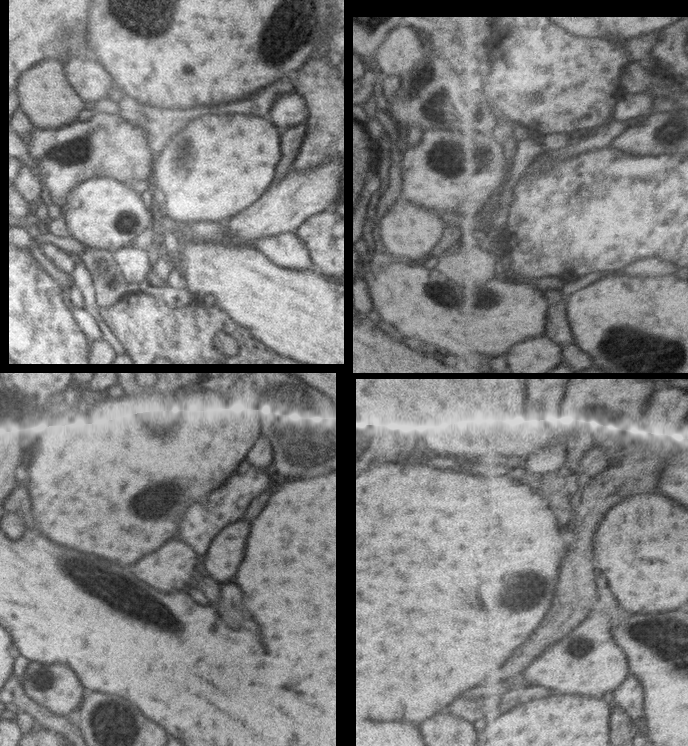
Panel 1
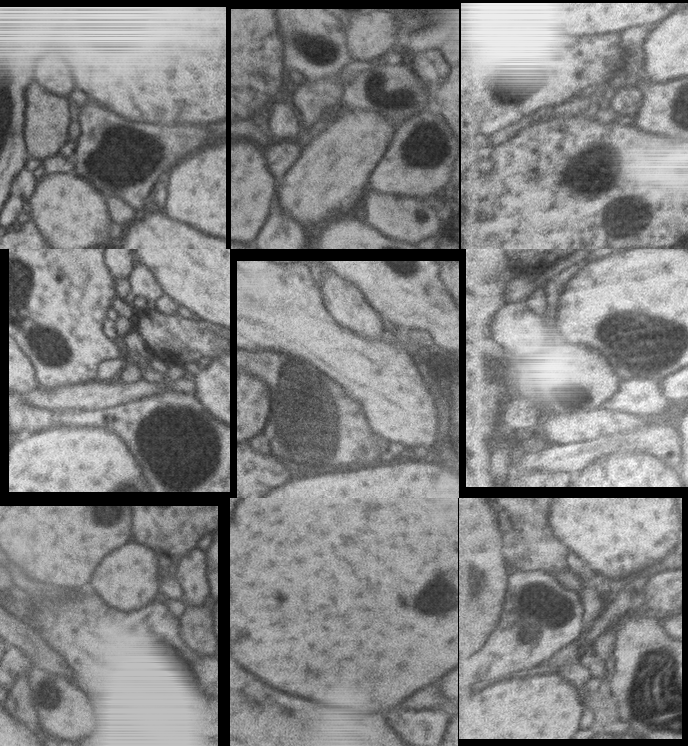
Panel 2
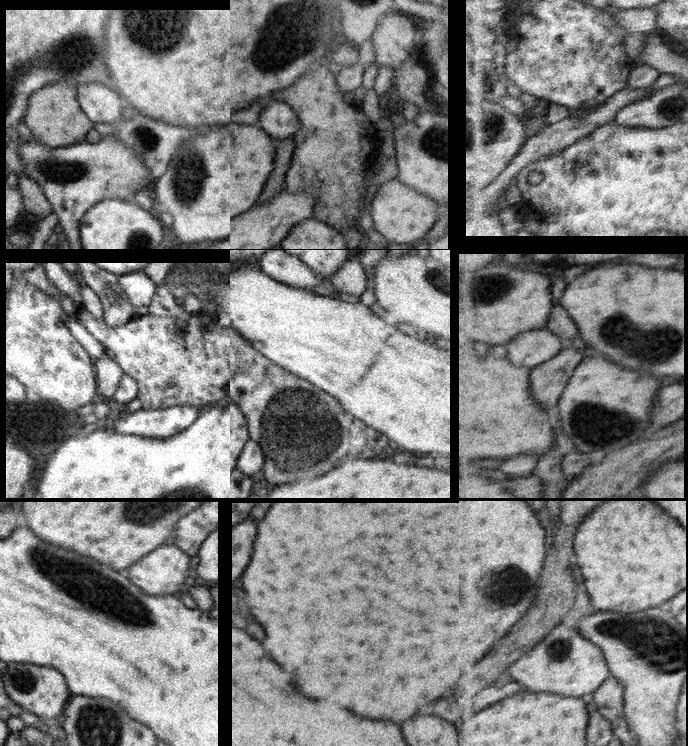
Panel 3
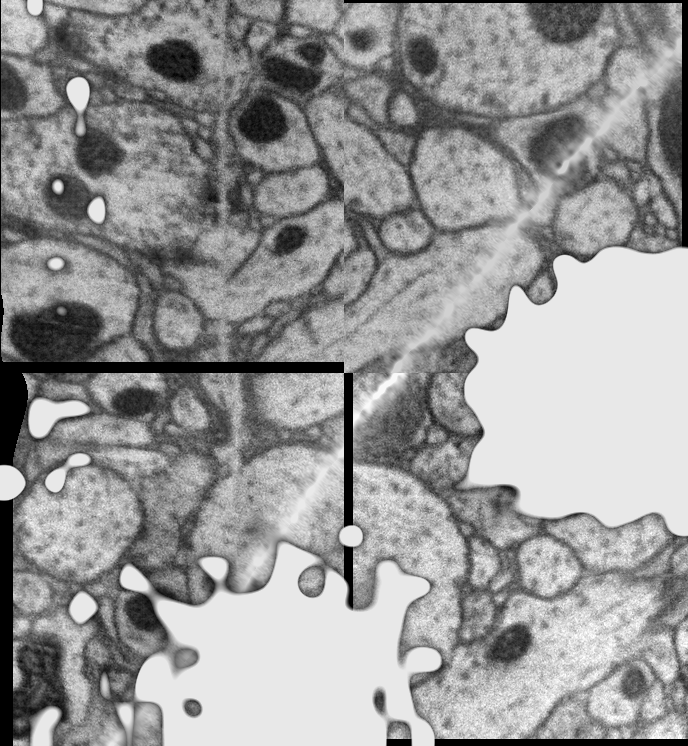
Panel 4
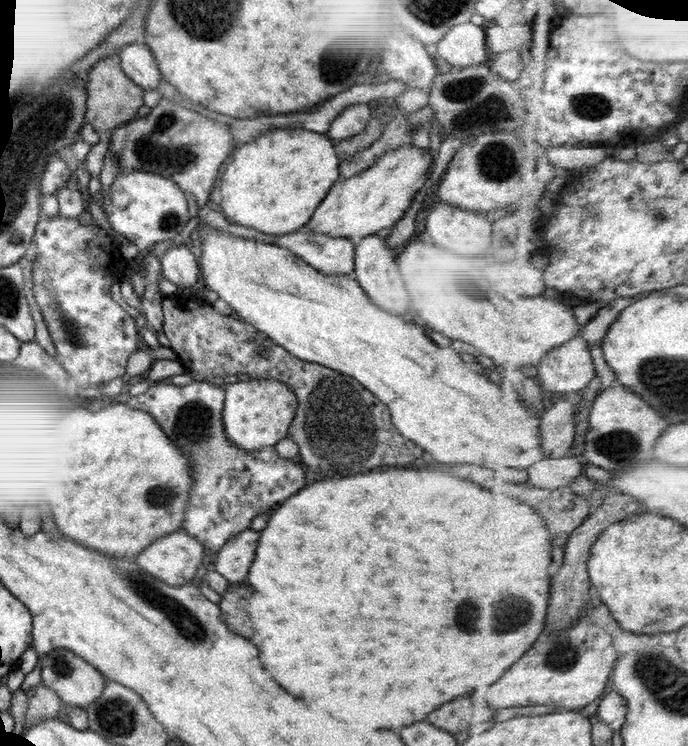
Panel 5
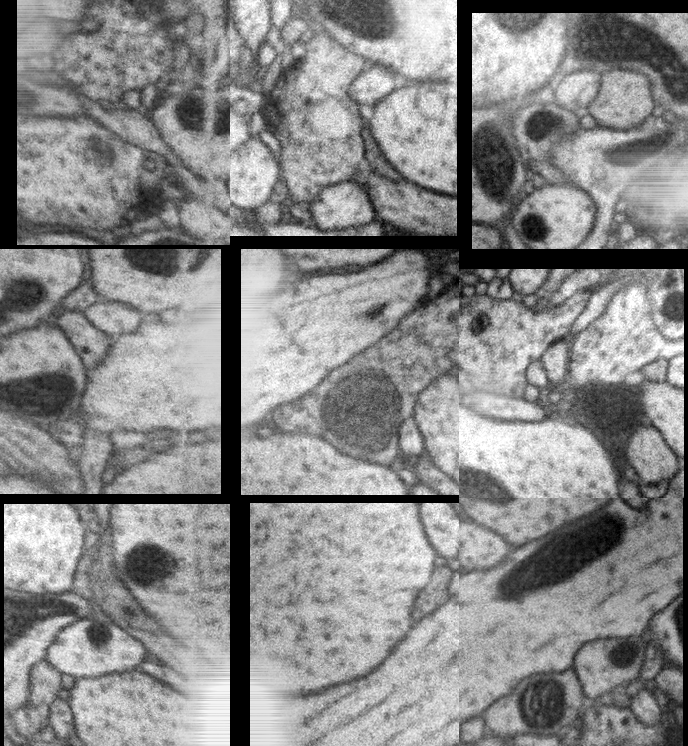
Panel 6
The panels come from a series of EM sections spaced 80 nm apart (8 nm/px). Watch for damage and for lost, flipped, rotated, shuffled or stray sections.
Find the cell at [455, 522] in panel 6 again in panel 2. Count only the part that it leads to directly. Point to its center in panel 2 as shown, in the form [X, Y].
[191, 573]

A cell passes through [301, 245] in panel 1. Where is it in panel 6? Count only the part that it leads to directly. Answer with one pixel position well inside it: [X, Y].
[312, 254]

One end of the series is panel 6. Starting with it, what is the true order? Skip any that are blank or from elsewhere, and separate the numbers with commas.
6, 3, 1, 5, 4, 2

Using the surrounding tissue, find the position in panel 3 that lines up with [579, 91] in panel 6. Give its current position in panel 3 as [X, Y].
[101, 108]

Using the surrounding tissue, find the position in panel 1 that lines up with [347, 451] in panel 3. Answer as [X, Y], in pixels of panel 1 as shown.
[378, 455]

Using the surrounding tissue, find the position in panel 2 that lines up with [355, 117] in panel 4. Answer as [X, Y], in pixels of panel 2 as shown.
[331, 130]

